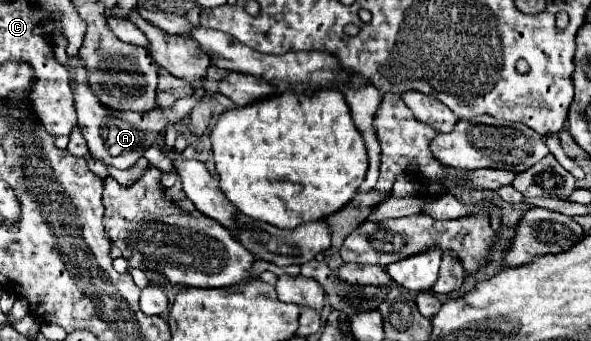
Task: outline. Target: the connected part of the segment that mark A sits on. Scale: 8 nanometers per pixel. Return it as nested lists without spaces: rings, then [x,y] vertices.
[[[79,57],[75,59],[69,59],[69,65],[67,69],[71,73],[75,73],[77,77],[77,85],[73,89],[73,95],[75,95],[75,109],[77,109],[77,115],[79,115],[79,127],[81,127],[81,133],[87,141],[87,147],[89,147],[89,155],[97,161],[101,161],[103,165],[109,165],[109,167],[117,167],[117,169],[129,169],[137,163],[139,157],[143,157],[145,149],[149,149],[151,145],[155,145],[159,133],[165,131],[165,127],[169,123],[179,123],[183,121],[189,111],[193,109],[195,105],[195,99],[203,97],[207,94],[207,91],[200,87],[200,91],[197,91],[197,95],[193,97],[183,97],[179,99],[175,105],[171,105],[169,109],[153,109],[153,111],[147,111],[147,113],[131,113],[131,111],[109,111],[107,107],[103,107],[91,87],[87,87],[87,83],[81,83],[81,75],[87,73],[87,69],[81,65]]]

